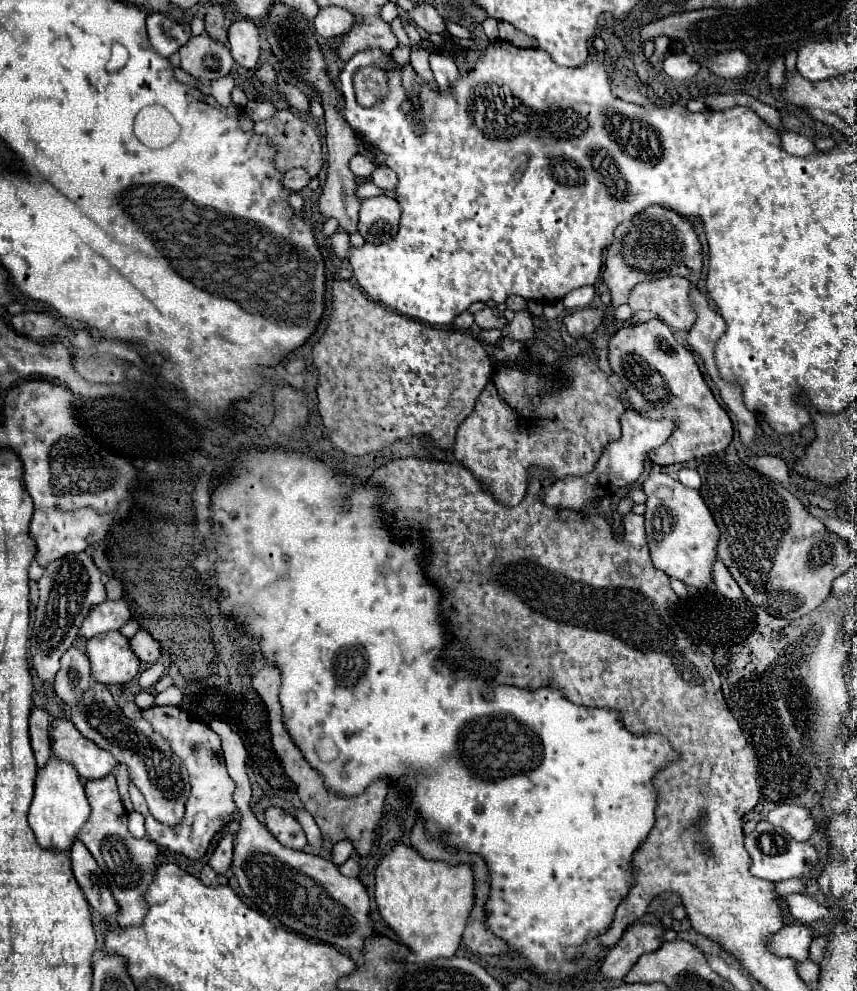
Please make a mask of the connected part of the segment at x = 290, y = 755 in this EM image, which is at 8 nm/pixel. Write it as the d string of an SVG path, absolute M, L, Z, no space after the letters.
M264 666L262 670L258 670L258 674L252 680L254 690L262 696L262 700L266 702L268 708L268 716L270 716L270 730L272 730L272 744L274 750L288 774L288 778L298 786L298 796L302 800L302 804L306 806L306 810L314 816L316 824L320 826L320 830L324 832L326 838L326 850L330 850L330 846L342 838L348 838L354 842L354 848L358 854L368 854L374 842L374 836L368 836L368 832L376 832L378 828L378 808L384 808L384 800L388 794L388 780L380 778L374 780L362 794L358 796L340 796L328 790L328 786L324 784L324 778L320 776L320 772L316 768L312 768L304 754L300 752L300 748L294 744L294 740L290 738L288 730L284 728L282 722L282 706L278 700L278 692L280 692L280 684L282 684L282 674L276 666Z

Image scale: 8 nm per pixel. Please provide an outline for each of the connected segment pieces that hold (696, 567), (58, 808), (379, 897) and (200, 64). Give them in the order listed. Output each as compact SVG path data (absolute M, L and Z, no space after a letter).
M656 466L652 468L648 480L642 484L642 490L646 492L644 520L652 564L688 586L706 588L712 582L710 572L712 562L716 560L716 544L720 532L700 492L682 486L672 476L662 474Z
M50 758L44 768L38 770L36 786L34 786L34 800L28 812L30 828L36 834L36 840L46 850L56 850L68 854L78 832L90 818L90 804L84 794L84 786L78 778L78 772L68 766L68 762Z
M398 842L390 854L382 858L376 868L376 904L382 918L388 926L402 938L402 942L410 948L412 956L408 962L432 962L436 958L452 956L462 940L466 920L472 912L474 898L476 898L476 880L470 864L446 864L442 860L426 860L416 848Z
M208 34L192 36L178 52L180 68L202 82L226 76L234 64L230 50L224 44L216 44Z

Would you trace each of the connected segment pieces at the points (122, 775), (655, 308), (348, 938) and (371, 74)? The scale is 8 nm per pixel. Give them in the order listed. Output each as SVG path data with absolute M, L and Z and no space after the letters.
M122 764L116 768L114 772L116 776L116 784L118 784L118 790L120 790L120 798L122 798L122 804L128 812L132 812L132 802L130 802L130 794L128 794L128 786L130 786L130 774L126 770L126 766L122 768Z
M680 276L646 280L632 288L628 296L628 306L634 312L654 312L672 330L688 330L696 320L696 314L692 312L688 302L688 290L688 280Z
M212 720L210 728L220 734L222 750L228 764L228 774L238 784L234 800L242 814L240 832L234 844L232 870L240 882L246 898L250 898L258 910L280 920L292 932L298 932L310 940L342 948L344 952L362 952L366 940L376 938L374 920L370 916L370 896L358 878L340 874L338 866L322 856L308 854L302 850L284 848L264 824L250 812L252 788L246 774L246 748L240 736L222 720Z
M368 66L354 76L356 102L360 106L378 104L388 94L388 76L380 66Z

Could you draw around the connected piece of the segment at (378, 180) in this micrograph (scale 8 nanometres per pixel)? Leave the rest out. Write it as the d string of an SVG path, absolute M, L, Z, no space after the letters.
M378 166L378 168L372 172L370 180L372 180L376 186L384 188L384 190L394 190L394 188L398 186L398 176L396 176L396 172L390 170L390 168L386 168L386 166Z

